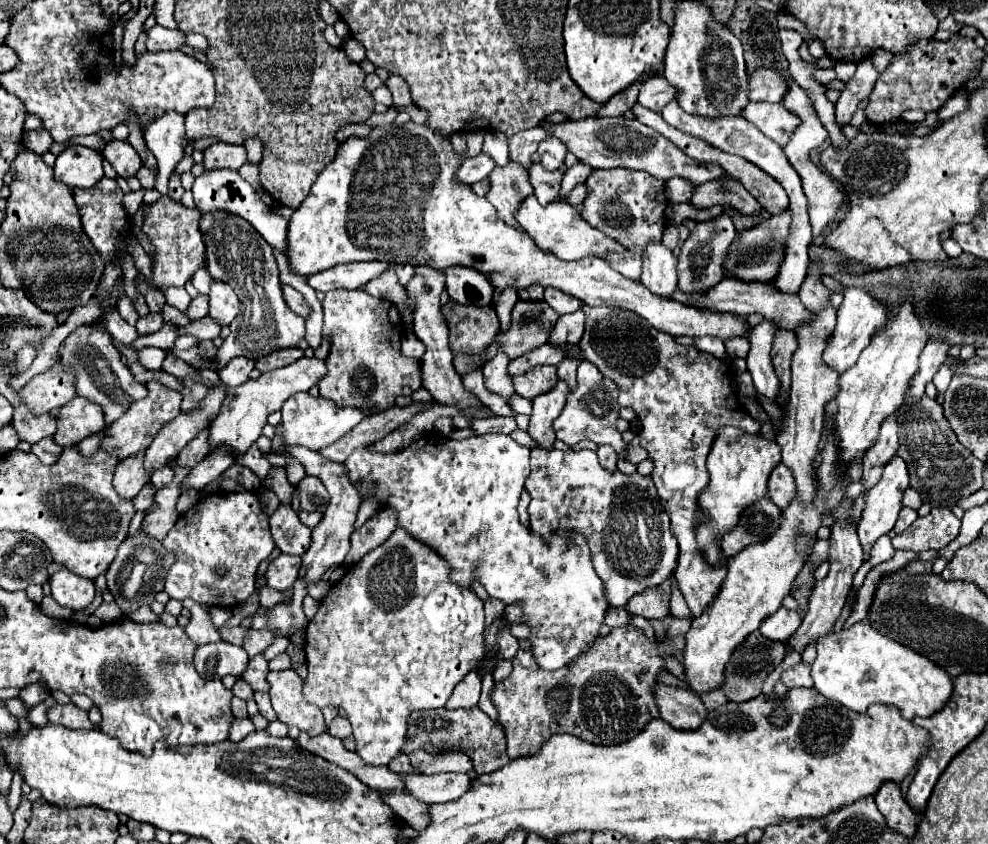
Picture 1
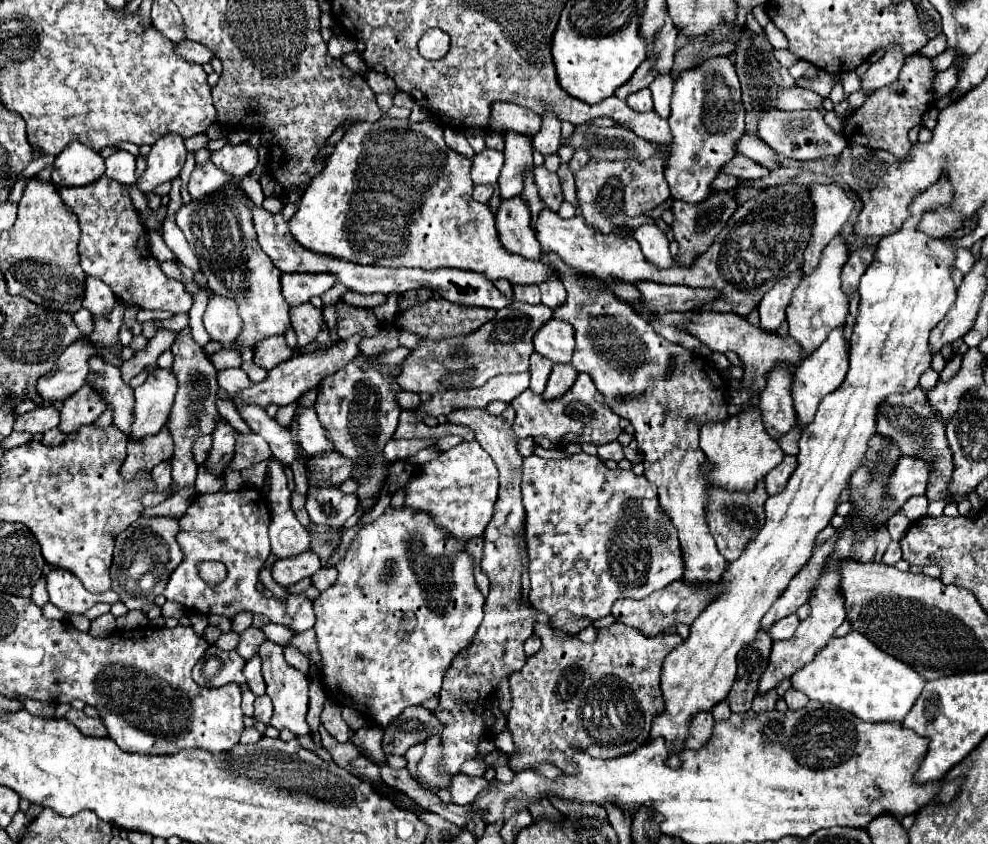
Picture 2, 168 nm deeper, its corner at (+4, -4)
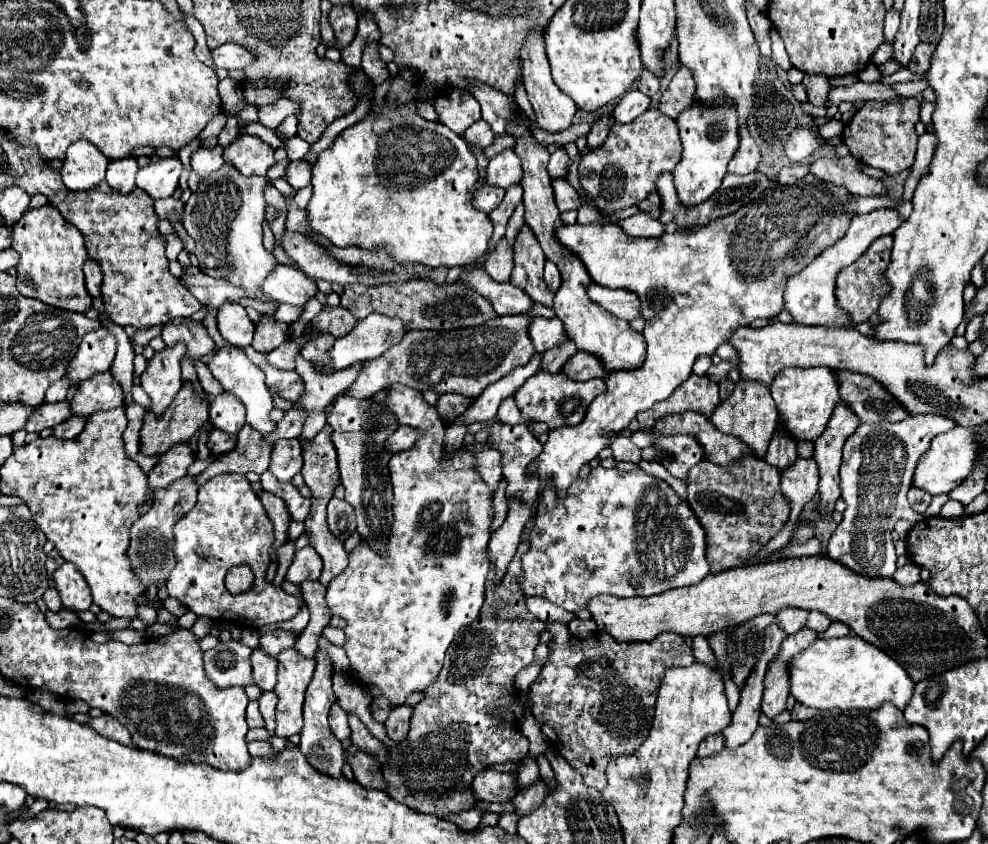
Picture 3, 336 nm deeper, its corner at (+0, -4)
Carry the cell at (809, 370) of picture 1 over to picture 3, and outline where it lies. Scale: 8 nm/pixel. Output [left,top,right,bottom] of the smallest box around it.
[785,208,903,328]

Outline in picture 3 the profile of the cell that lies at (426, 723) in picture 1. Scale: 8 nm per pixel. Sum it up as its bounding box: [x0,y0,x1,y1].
[385,706,413,742]

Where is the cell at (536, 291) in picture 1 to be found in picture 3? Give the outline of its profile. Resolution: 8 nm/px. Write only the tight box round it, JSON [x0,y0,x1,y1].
[511,224,553,306]

